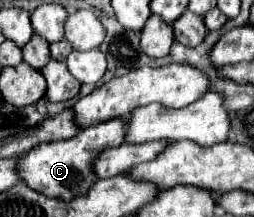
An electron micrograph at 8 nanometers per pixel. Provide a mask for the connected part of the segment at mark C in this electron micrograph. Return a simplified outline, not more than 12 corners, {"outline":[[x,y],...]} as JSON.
{"outline":[[111,119],[19,159],[23,183],[71,201],[95,183],[91,161],[123,143]]}

